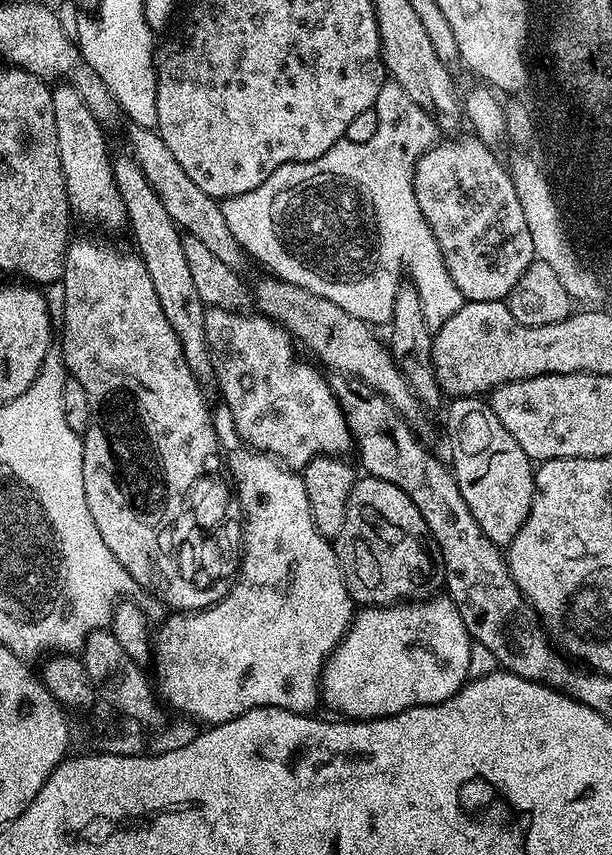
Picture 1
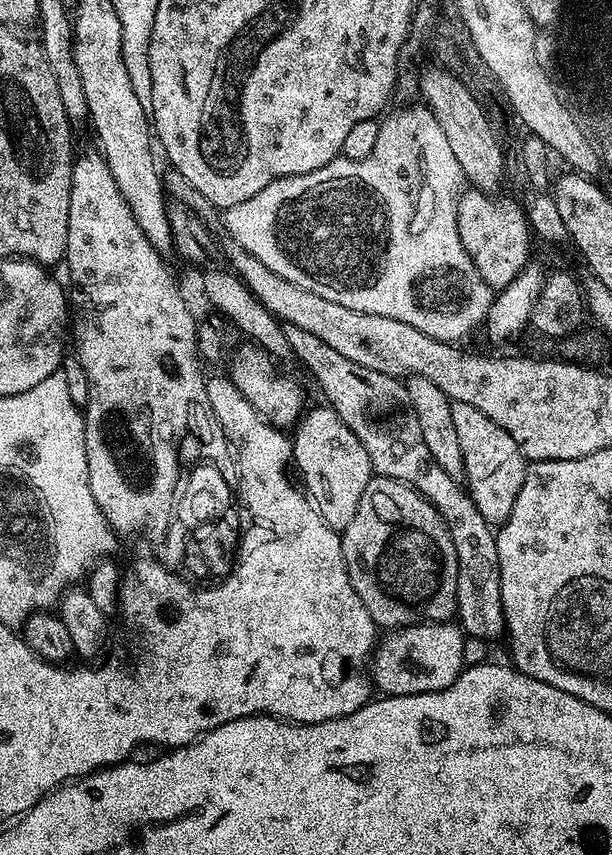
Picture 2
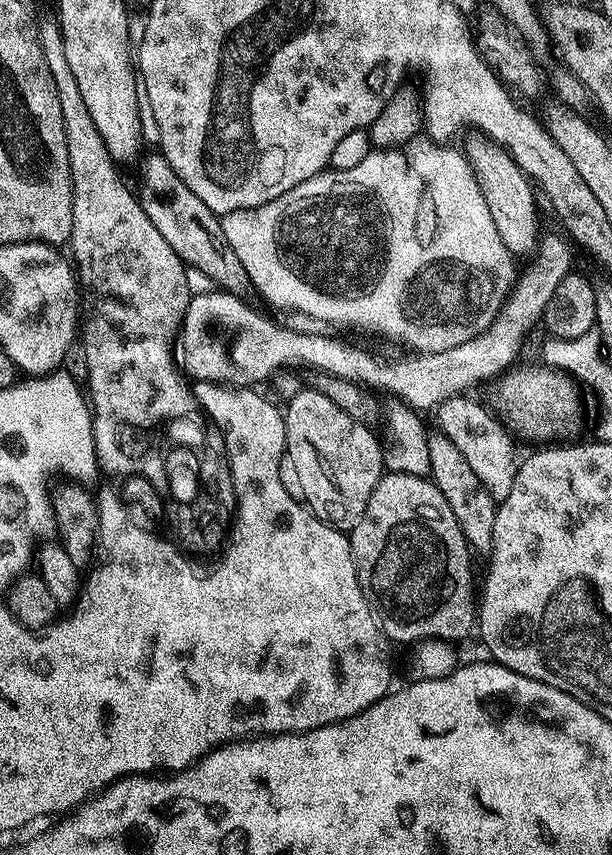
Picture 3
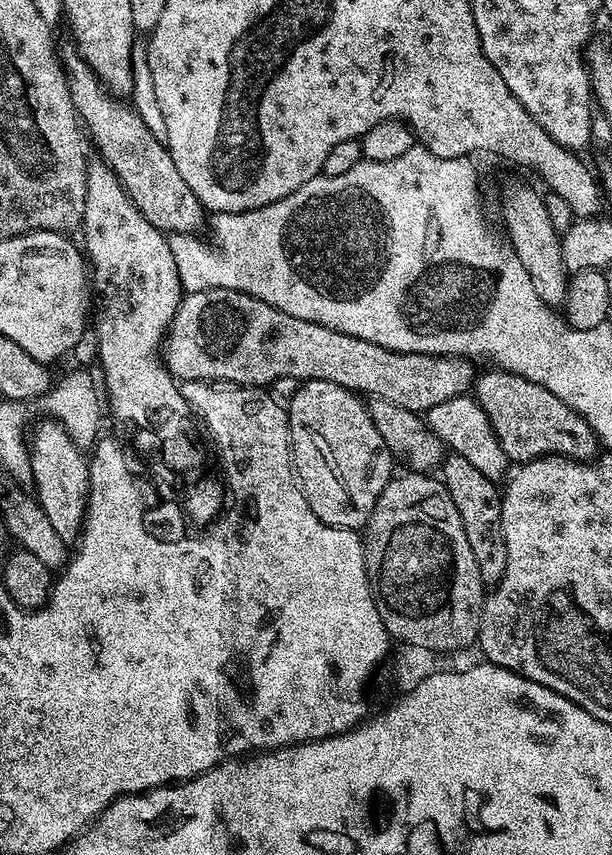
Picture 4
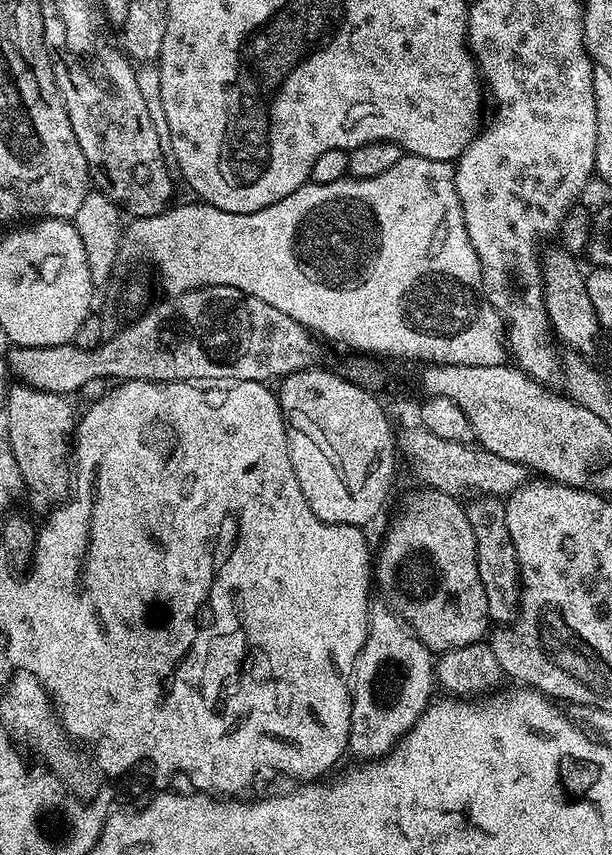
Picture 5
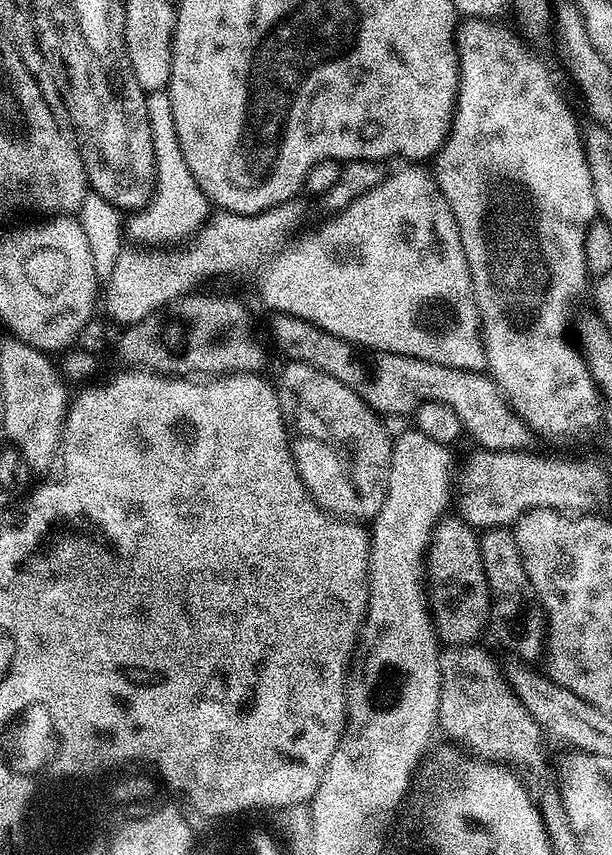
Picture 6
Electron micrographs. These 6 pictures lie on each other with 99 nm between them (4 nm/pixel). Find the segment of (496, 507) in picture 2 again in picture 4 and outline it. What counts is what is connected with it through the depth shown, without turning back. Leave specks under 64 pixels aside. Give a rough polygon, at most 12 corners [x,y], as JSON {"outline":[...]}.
{"outline":[[471,395],[438,402],[429,428],[500,482],[510,461]]}

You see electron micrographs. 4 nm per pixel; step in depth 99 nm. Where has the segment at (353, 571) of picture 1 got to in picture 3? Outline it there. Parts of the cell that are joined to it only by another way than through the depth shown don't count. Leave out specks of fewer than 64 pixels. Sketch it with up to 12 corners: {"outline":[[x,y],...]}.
{"outline":[[385,471],[352,528],[389,641],[478,620],[470,545],[428,476]]}

